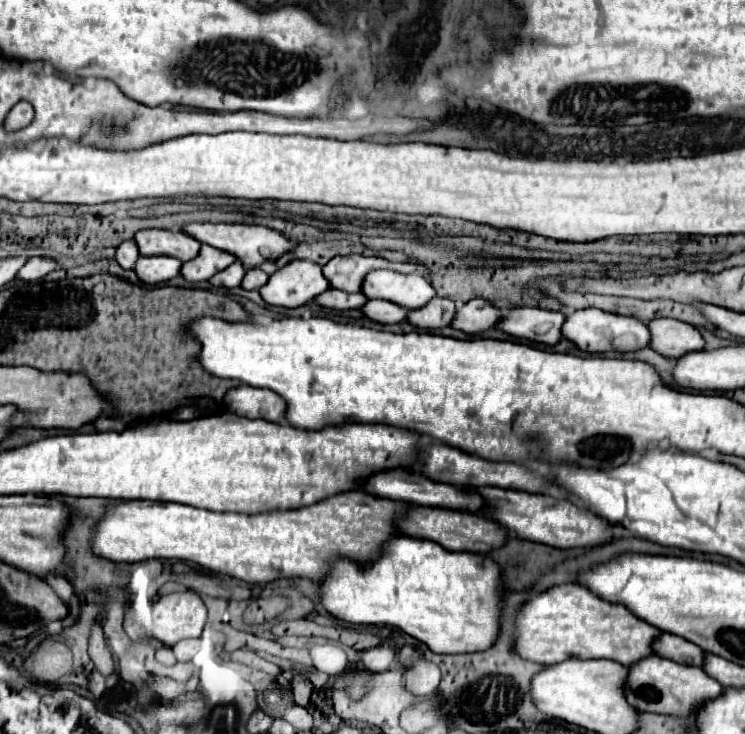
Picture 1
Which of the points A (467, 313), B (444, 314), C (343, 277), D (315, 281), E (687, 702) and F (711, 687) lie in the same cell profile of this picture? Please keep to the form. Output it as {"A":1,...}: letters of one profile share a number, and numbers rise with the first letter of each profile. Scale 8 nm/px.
{"A":1,"B":2,"C":3,"D":4,"E":5,"F":5}

